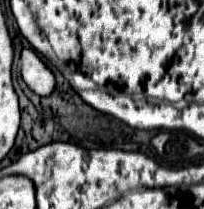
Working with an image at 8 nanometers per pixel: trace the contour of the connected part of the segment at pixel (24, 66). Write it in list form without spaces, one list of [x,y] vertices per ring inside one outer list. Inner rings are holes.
[[[24,48],[20,54],[20,74],[28,88],[38,96],[48,96],[54,90],[54,74],[30,48]]]

